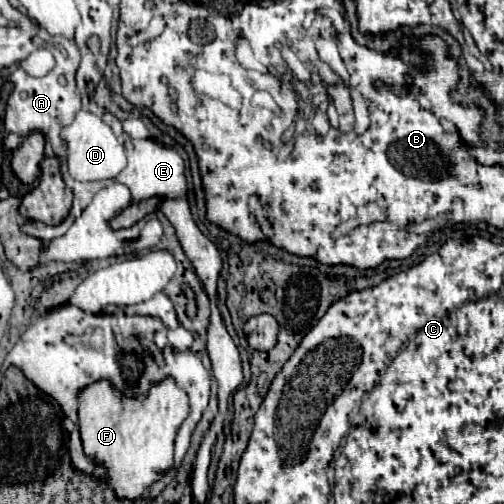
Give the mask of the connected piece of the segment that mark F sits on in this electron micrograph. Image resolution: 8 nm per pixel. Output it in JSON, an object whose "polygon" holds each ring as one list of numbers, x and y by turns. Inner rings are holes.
{"polygon":[[102,380,82,392,78,416,86,456,108,470,110,486,118,498,136,500,172,466,174,436,188,416,188,396,174,380,164,380,156,384,144,400,124,398,112,384]]}

